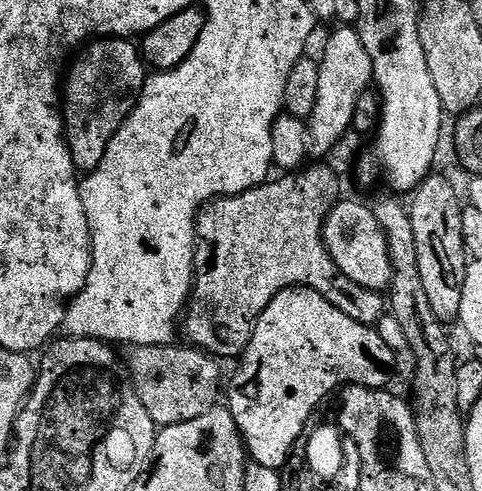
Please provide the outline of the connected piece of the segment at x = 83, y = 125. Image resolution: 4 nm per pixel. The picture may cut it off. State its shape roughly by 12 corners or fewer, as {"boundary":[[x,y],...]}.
{"boundary":[[92,37],[66,67],[61,117],[77,168],[99,165],[144,77],[134,41]]}

